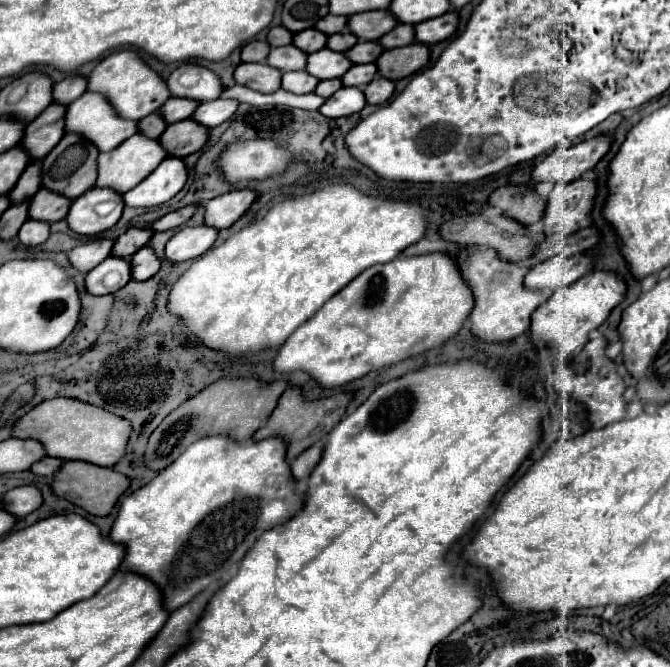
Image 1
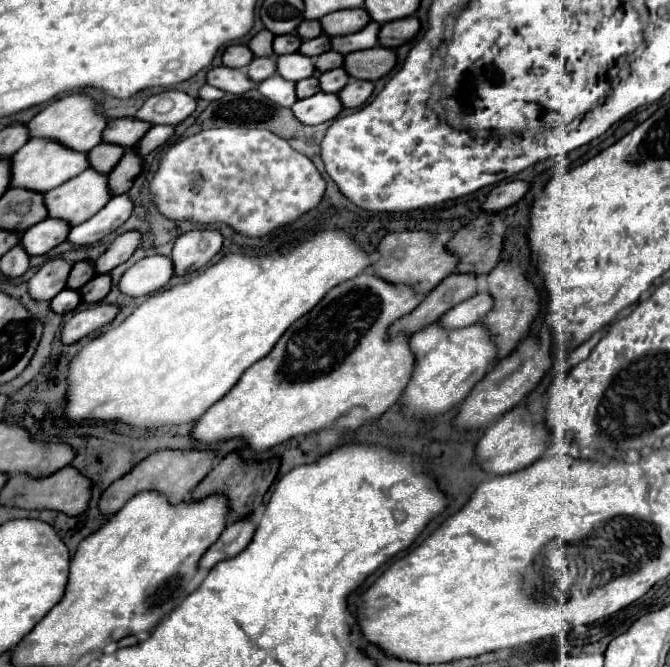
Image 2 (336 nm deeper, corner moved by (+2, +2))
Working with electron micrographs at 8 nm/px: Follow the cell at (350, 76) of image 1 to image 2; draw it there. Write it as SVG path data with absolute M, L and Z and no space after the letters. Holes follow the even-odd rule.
M335 68L319 74L319 86L323 92L329 92L329 94L337 94L347 84L347 80L349 80L349 74L343 68Z

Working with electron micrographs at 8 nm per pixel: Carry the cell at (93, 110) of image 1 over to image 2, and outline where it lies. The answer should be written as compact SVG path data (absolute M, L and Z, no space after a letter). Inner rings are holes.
M35 138L29 140L19 152L11 156L11 184L9 188L27 188L35 192L49 192L55 186L71 180L79 172L87 170L87 156L83 152L71 152L65 146L45 140L45 138Z

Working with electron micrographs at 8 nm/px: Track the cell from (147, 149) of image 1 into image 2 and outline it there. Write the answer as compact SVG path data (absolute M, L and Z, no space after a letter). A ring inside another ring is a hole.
M87 168L79 176L53 188L43 196L47 216L77 226L97 214L111 196L107 196L107 176Z

